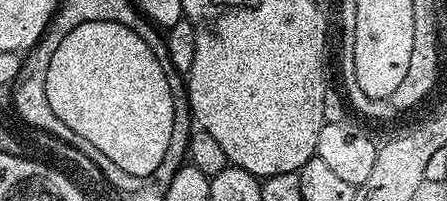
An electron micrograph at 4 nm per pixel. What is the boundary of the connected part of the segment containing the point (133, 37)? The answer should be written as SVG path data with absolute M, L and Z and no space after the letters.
M85 22L81 26L77 26L77 30L65 34L65 38L61 38L61 46L57 46L56 52L53 53L53 58L49 62L49 74L45 78L45 90L53 114L57 114L57 118L61 118L61 122L65 122L65 126L69 126L69 130L81 134L81 138L85 142L93 142L93 146L97 146L97 150L101 150L101 154L105 154L105 158L109 158L109 162L113 162L120 173L128 176L153 174L153 170L157 170L157 166L161 166L161 158L165 158L165 150L169 150L169 138L173 134L173 94L169 94L169 85L165 83L165 73L161 70L161 62L155 51L156 49L152 45L137 38L137 34L133 34L133 30L129 30L117 22Z

